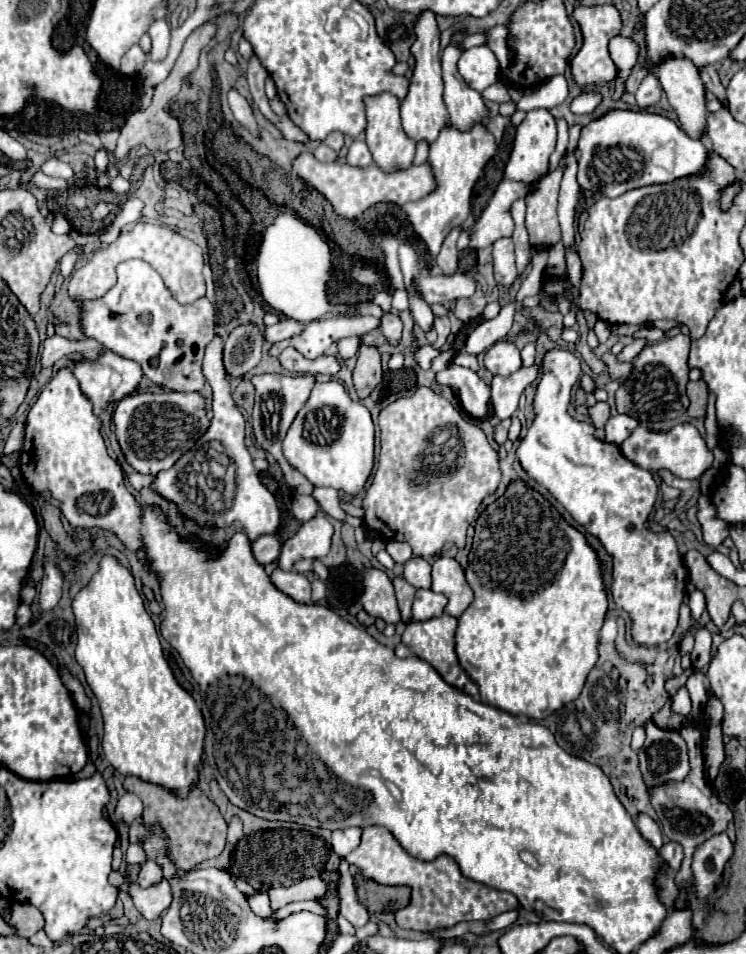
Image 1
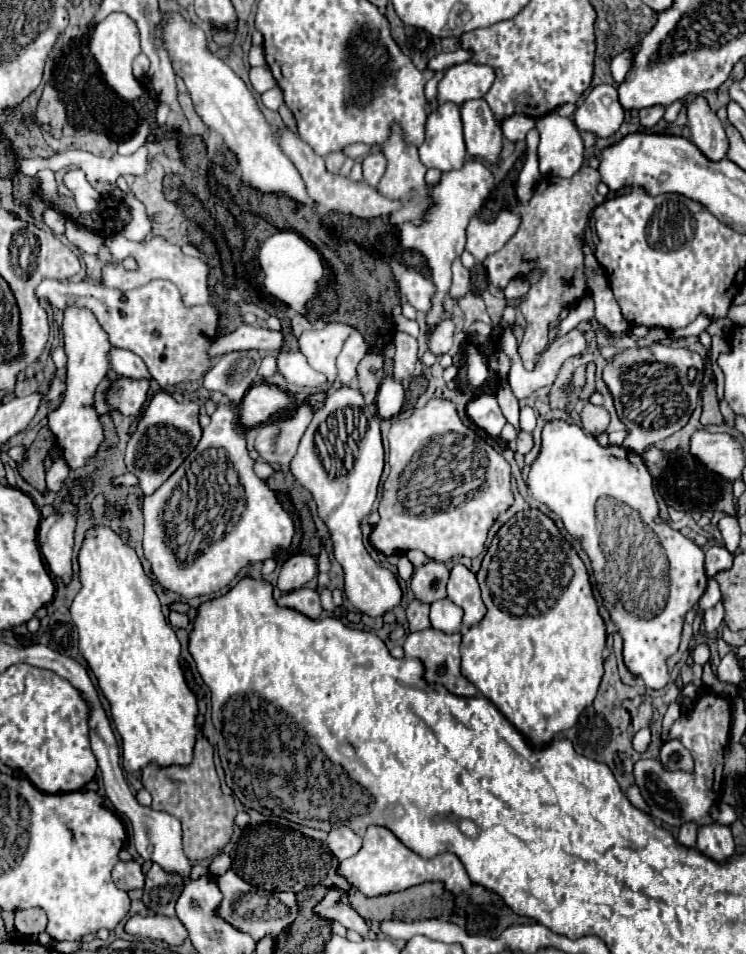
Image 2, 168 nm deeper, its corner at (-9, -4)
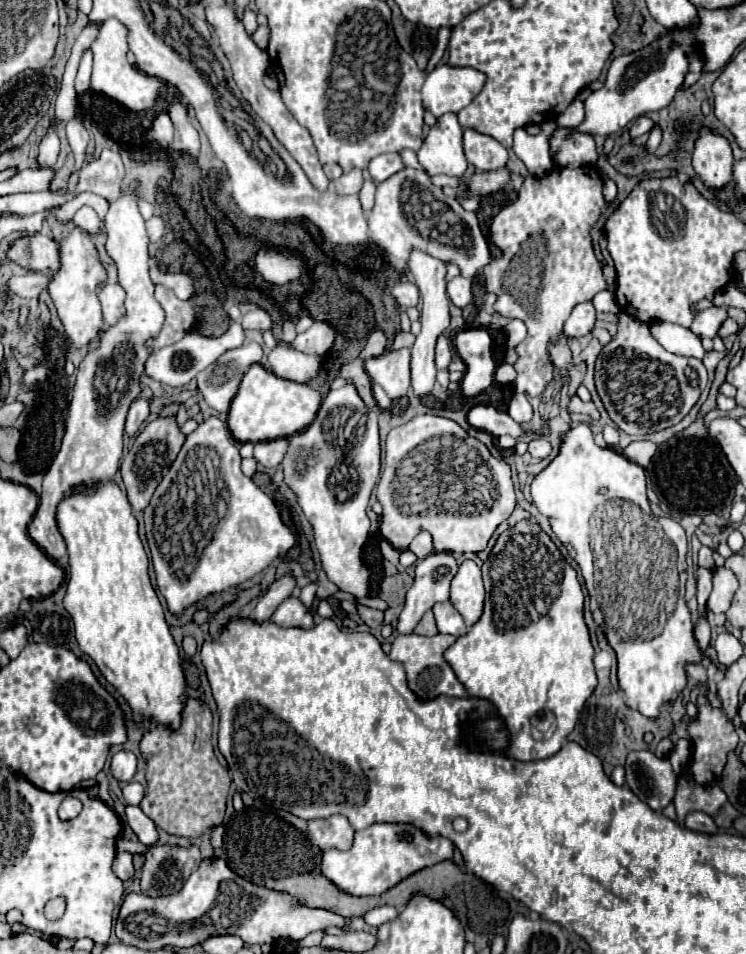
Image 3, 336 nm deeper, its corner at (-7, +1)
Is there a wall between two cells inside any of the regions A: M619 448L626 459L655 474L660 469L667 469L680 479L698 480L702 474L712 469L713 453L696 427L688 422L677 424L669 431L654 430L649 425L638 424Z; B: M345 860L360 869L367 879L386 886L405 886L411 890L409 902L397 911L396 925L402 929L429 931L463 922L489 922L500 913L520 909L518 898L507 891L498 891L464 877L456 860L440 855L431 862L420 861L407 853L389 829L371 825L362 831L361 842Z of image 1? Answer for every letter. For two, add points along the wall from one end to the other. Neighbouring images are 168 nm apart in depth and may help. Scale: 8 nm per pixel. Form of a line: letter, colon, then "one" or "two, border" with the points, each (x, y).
A: one
B: one

